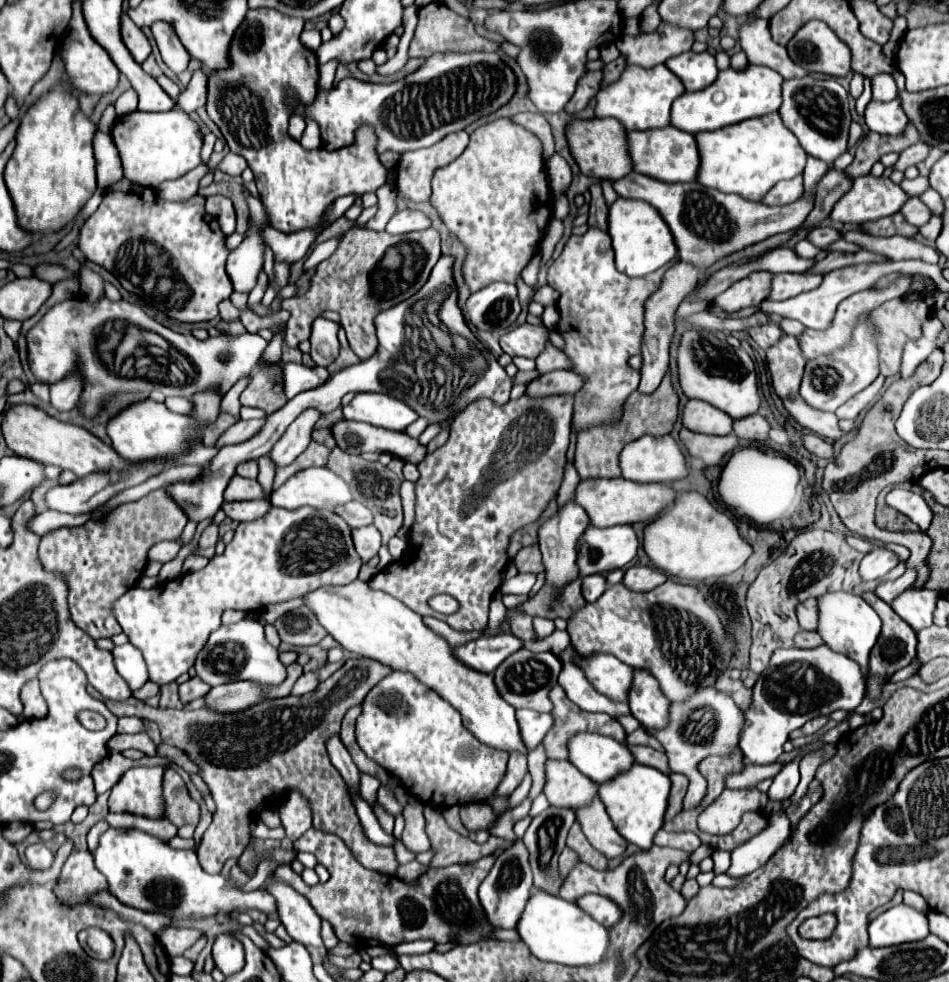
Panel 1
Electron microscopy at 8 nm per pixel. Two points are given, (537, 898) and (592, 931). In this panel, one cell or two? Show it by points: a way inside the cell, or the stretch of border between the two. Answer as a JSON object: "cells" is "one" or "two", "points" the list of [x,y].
{"cells":"one","points":[[591,932]]}

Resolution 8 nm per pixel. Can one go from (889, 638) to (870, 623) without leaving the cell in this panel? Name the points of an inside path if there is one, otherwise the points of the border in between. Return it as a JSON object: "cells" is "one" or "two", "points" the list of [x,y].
{"cells":"two","points":[[861,596],[877,612],[882,622],[881,633],[869,656],[869,677],[866,679]]}

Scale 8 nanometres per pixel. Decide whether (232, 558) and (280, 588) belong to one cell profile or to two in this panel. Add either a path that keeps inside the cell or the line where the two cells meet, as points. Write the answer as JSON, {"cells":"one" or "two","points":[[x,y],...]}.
{"cells":"one","points":[[255,563]]}

